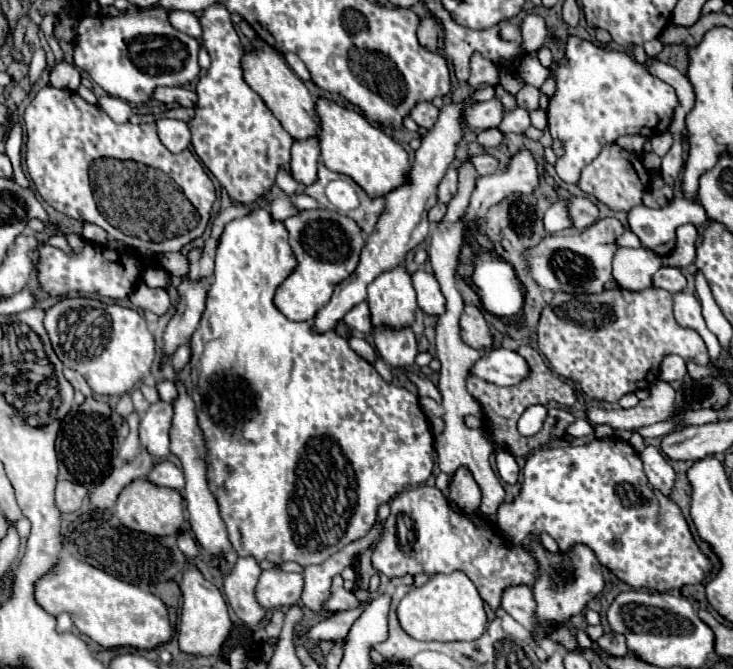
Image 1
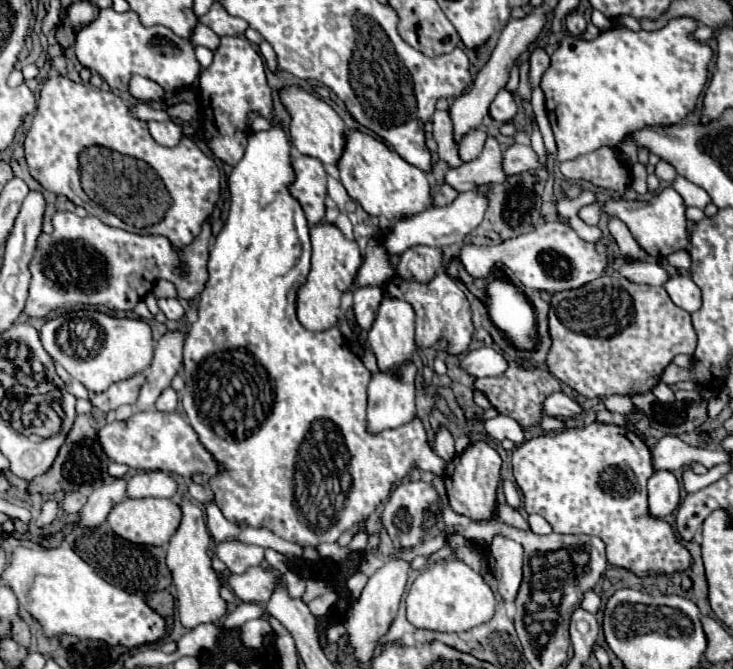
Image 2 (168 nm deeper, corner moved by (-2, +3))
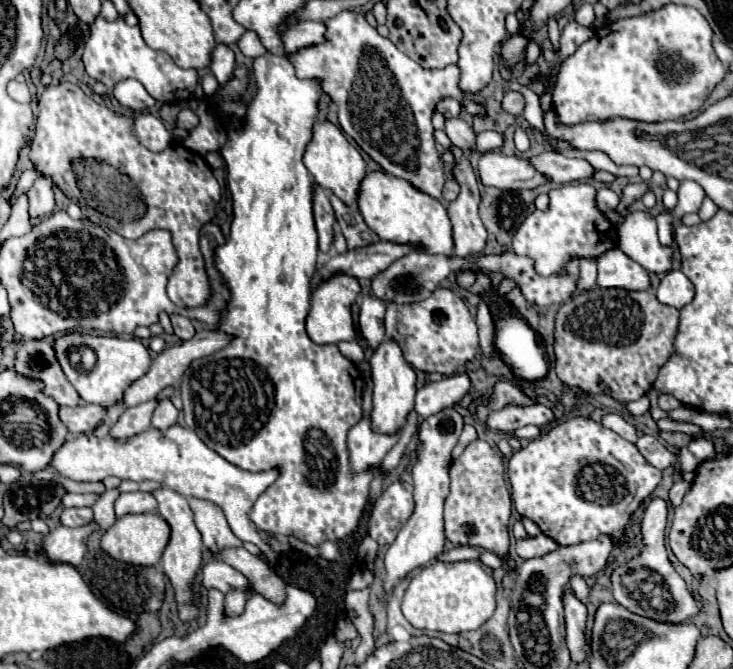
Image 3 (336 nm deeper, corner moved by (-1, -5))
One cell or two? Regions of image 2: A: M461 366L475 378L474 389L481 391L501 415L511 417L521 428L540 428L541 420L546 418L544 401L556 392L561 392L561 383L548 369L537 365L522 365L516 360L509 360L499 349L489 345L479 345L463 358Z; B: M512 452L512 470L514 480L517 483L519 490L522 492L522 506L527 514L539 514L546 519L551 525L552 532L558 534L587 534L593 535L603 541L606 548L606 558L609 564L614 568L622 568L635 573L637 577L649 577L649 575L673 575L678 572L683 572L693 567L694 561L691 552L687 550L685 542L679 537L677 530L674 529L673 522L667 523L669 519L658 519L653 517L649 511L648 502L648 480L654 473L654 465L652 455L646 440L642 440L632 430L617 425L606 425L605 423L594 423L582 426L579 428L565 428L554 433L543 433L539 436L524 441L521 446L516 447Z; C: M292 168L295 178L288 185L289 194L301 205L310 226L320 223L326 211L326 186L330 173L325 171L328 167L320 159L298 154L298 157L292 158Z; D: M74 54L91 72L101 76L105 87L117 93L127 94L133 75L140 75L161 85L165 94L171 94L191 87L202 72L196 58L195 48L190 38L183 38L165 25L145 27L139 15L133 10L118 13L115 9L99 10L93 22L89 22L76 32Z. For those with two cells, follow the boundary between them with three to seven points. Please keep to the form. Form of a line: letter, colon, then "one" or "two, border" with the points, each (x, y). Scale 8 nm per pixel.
A: two, border (509, 360), (507, 362), (507, 369), (499, 376), (476, 378)
B: one
C: one
D: one

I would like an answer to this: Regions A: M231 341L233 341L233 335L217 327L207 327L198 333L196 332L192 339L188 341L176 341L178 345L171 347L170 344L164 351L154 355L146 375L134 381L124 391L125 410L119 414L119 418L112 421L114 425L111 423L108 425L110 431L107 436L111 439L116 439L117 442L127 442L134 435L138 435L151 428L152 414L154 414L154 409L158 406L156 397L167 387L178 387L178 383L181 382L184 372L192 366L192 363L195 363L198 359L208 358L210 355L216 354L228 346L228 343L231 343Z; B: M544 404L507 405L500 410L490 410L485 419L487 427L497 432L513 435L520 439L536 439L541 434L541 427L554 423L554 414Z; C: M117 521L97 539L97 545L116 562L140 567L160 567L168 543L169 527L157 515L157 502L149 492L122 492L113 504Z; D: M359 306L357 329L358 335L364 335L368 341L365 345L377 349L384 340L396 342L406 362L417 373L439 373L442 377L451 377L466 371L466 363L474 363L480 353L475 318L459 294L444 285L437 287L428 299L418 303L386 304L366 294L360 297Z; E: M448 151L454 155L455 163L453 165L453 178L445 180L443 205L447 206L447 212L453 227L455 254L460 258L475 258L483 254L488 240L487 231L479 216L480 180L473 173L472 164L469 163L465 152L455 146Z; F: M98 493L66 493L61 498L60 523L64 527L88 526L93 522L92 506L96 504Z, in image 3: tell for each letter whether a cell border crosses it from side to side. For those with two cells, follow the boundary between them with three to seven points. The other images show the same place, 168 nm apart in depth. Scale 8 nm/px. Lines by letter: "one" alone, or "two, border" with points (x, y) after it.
A: two, border (156, 399), (151, 398), (125, 408)
B: two, border (539, 428), (535, 424), (525, 424), (519, 426), (512, 434)
C: two, border (156, 512), (124, 514), (117, 520)
D: two, border (386, 304), (383, 323), (384, 334), (387, 339)
E: two, border (453, 177), (459, 185), (459, 191), (457, 196), (446, 205)
F: two, border (62, 508), (81, 506), (88, 506), (90, 508)

